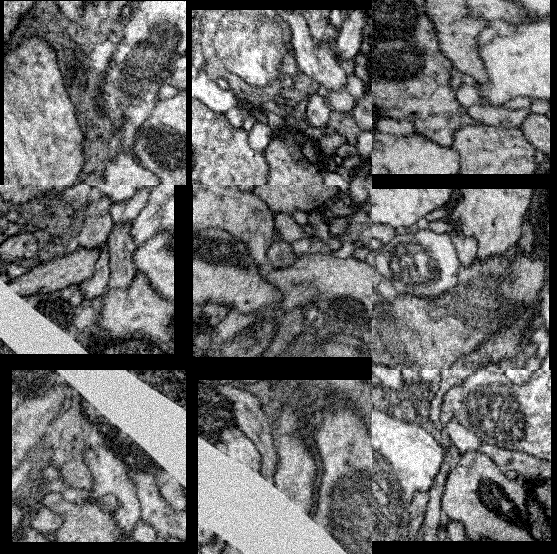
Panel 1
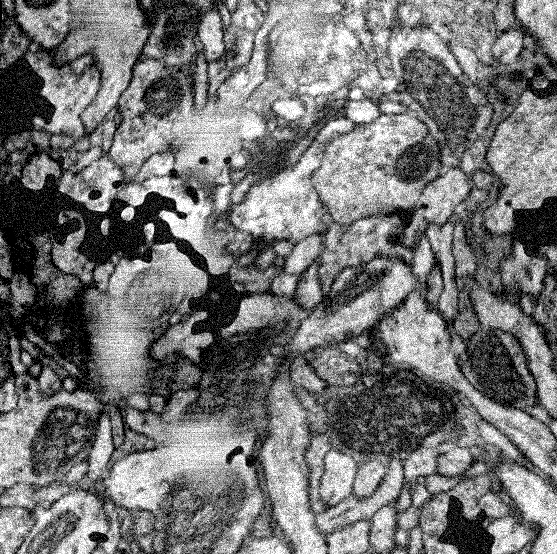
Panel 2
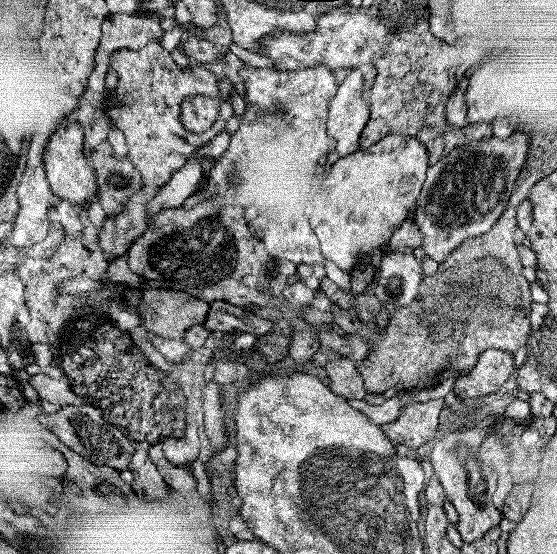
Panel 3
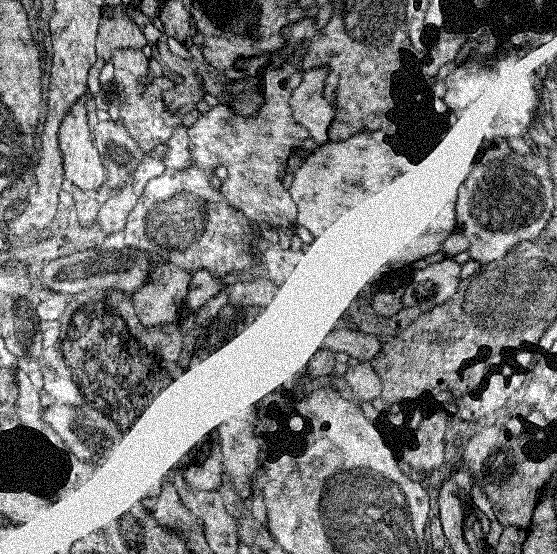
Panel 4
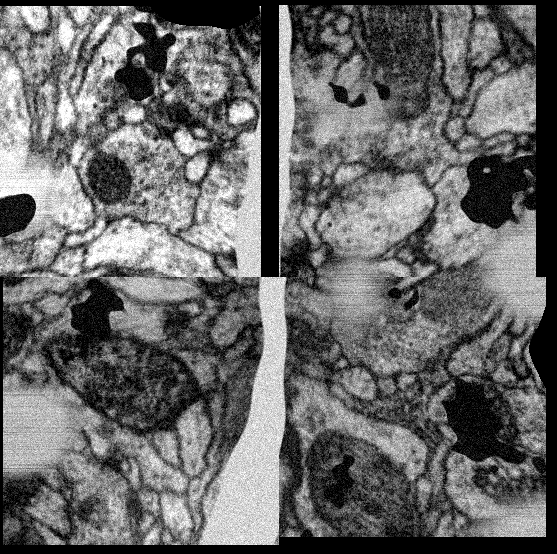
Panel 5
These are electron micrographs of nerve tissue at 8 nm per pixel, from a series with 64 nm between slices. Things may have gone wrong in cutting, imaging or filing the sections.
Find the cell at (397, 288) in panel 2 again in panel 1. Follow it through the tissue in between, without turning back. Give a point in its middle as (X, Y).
(205, 267)

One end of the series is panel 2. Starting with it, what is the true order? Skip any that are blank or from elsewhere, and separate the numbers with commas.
2, 1, 5, 4, 3

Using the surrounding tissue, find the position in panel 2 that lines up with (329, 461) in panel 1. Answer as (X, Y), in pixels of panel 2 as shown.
(248, 450)

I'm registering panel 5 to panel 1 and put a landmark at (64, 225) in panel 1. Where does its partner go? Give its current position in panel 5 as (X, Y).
(17, 251)

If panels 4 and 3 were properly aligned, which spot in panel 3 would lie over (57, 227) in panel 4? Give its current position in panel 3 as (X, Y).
(48, 248)

